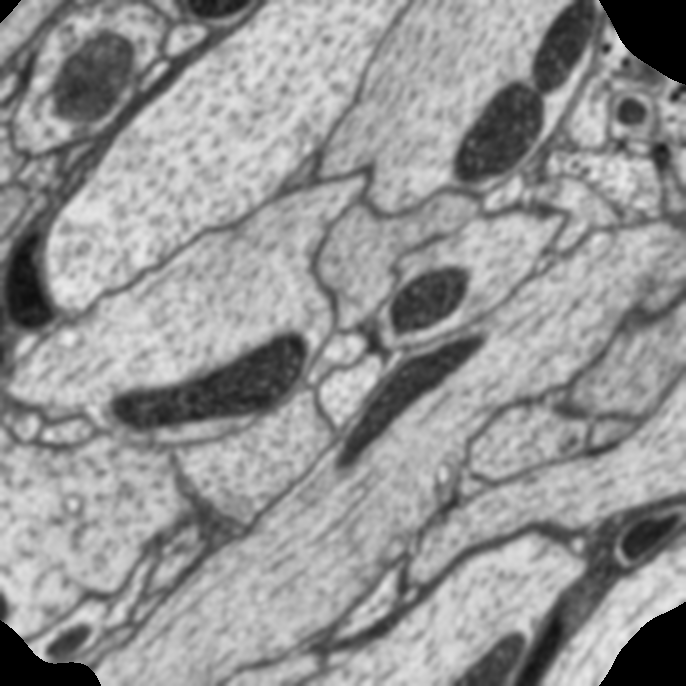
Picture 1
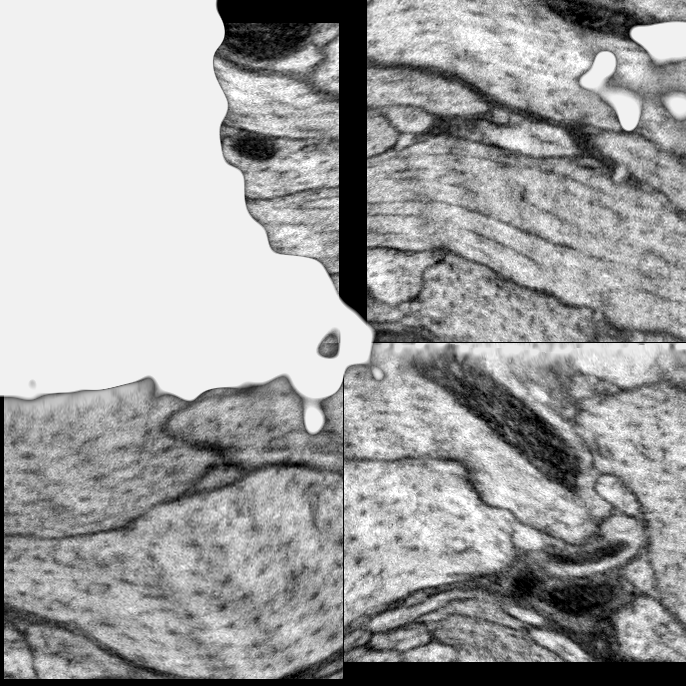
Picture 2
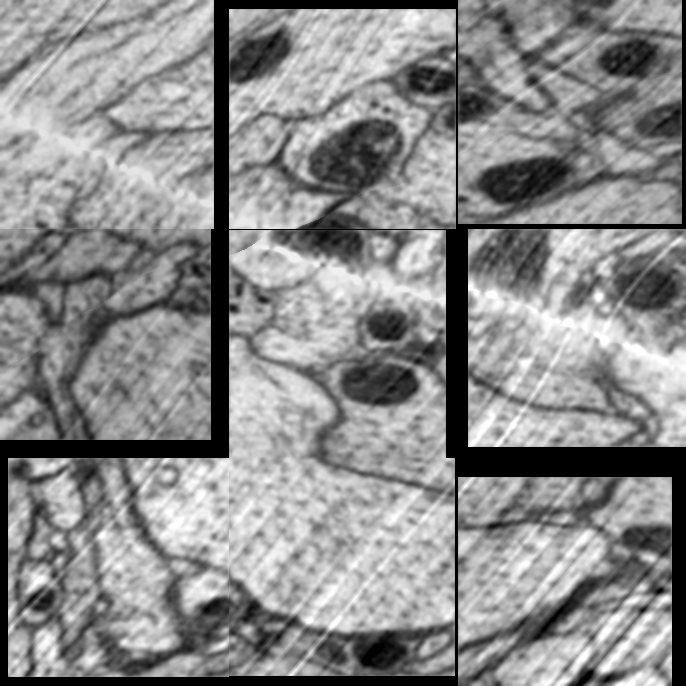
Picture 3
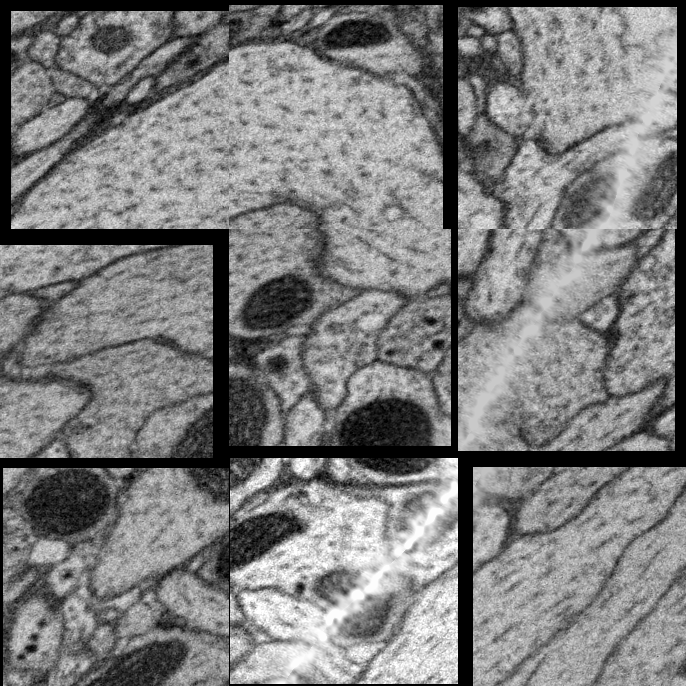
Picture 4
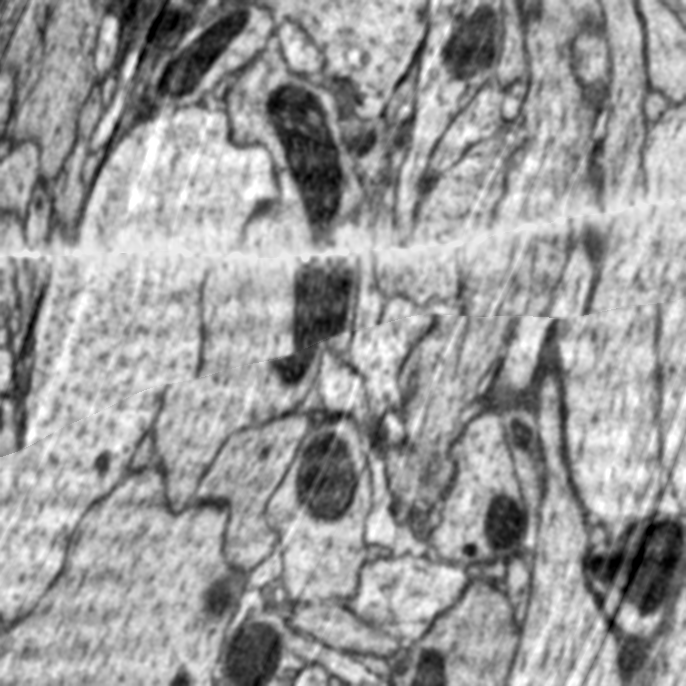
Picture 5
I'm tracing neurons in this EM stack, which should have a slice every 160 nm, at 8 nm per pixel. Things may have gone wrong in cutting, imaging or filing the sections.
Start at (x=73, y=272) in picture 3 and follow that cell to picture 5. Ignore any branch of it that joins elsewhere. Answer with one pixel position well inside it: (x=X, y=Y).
(x=511, y=66)

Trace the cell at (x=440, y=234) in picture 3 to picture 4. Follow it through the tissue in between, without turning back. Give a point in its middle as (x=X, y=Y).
(x=304, y=432)

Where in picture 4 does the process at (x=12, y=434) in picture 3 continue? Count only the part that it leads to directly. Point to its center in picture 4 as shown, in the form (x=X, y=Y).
(x=535, y=179)

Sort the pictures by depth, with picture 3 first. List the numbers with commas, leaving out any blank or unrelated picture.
3, 4, 5, 2, 1

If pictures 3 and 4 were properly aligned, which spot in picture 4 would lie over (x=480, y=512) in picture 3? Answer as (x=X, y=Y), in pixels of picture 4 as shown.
(x=108, y=273)

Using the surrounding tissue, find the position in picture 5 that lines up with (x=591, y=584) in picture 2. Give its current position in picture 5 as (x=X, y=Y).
(x=188, y=19)

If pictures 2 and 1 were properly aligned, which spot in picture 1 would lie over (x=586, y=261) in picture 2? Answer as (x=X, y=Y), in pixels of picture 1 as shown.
(x=283, y=559)

